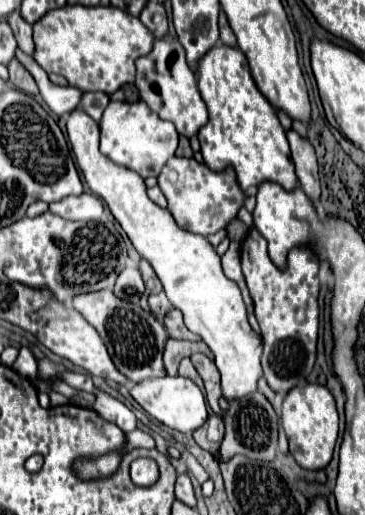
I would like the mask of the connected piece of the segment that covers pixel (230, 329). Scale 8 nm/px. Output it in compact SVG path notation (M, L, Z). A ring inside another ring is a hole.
M75 108L69 114L67 136L76 164L79 164L91 192L107 202L111 214L127 232L135 250L157 272L171 304L183 312L185 326L201 336L213 352L221 374L223 398L231 402L257 392L257 382L263 376L263 342L249 326L239 286L223 274L221 258L215 248L205 236L177 226L169 210L163 210L149 200L145 180L135 170L119 166L99 152L99 124L81 112L81 108Z

